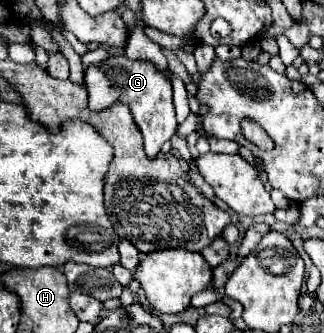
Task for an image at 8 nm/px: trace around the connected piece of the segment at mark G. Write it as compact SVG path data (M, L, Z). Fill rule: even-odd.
M119 58L113 66L93 66L93 70L85 70L85 88L89 92L89 108L103 110L111 106L111 102L119 100L129 106L135 124L139 126L145 140L145 154L155 158L161 146L173 136L177 130L175 106L173 106L173 90L171 82L155 70L155 66L147 60L127 60Z

